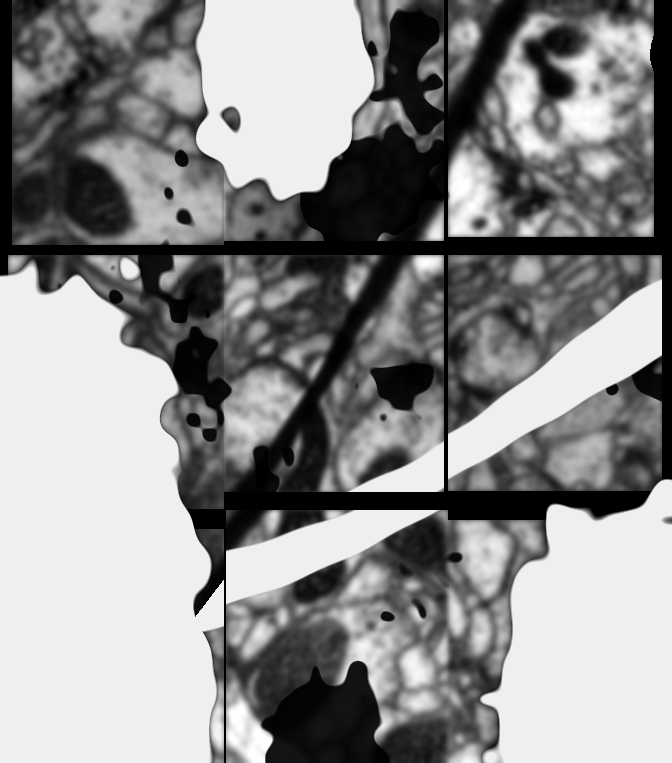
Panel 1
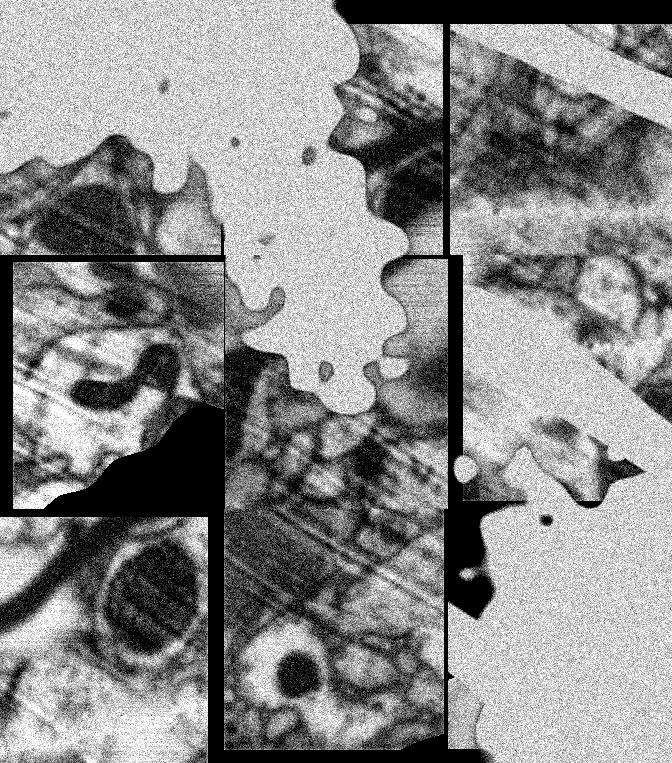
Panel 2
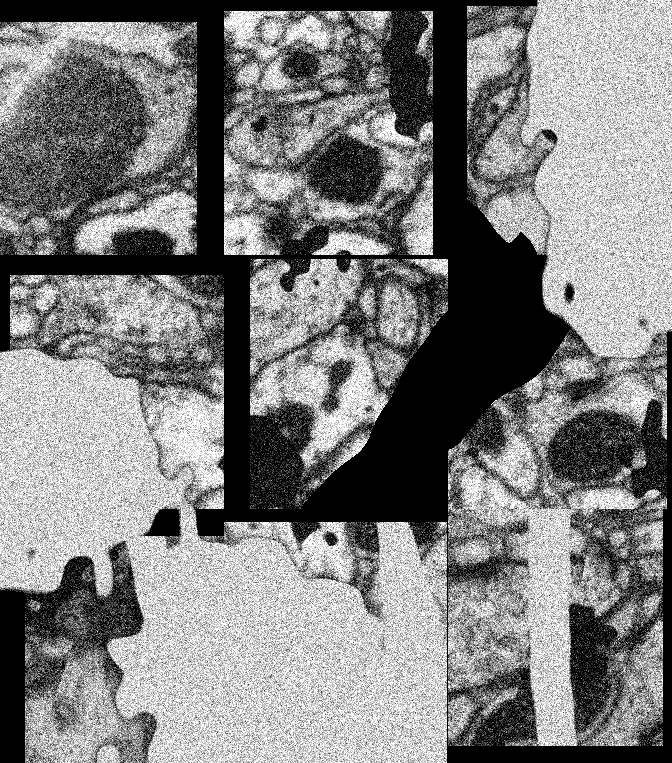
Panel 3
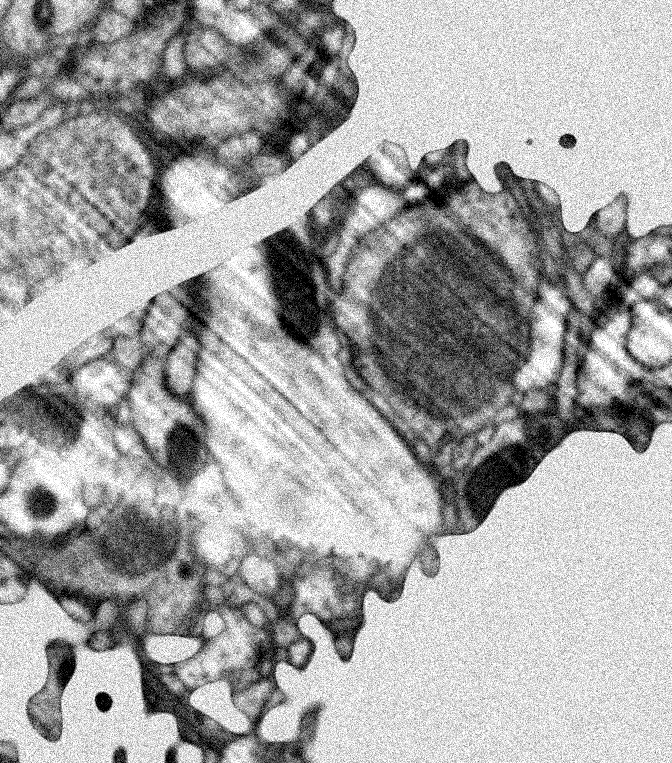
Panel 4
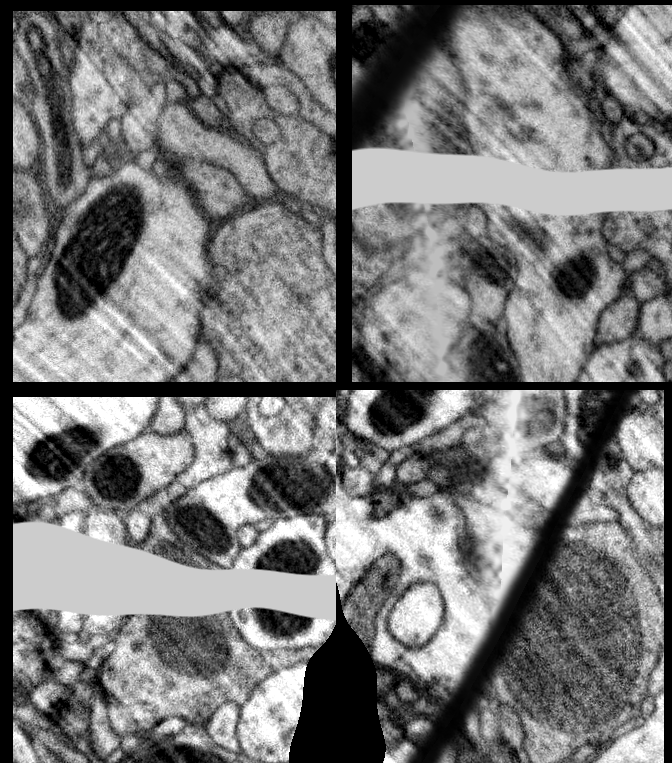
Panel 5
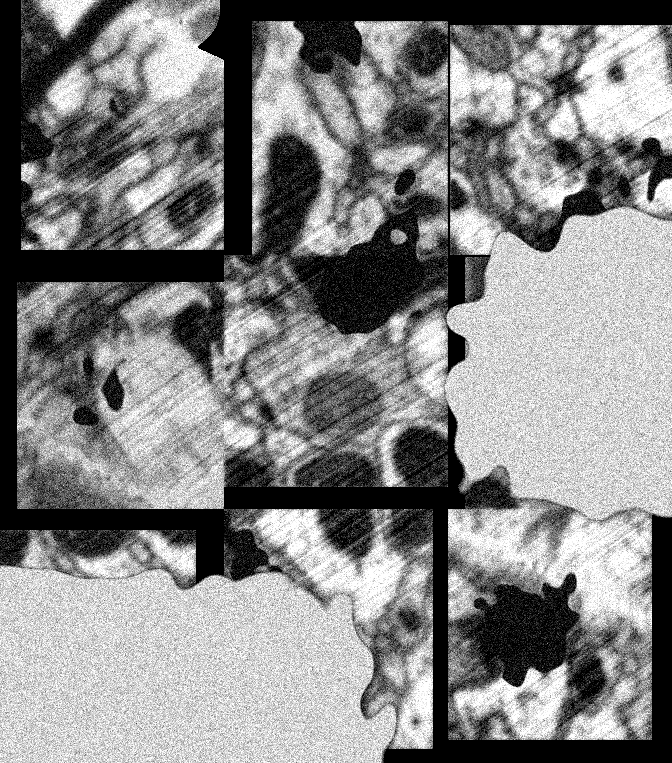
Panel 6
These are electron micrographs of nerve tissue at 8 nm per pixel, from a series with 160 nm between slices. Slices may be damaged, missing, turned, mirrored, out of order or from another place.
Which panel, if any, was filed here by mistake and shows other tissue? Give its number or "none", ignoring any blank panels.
none

